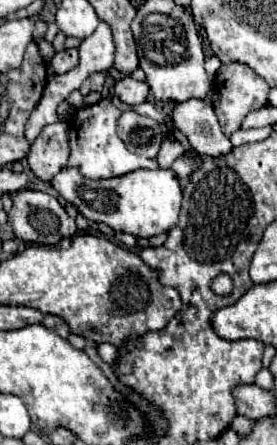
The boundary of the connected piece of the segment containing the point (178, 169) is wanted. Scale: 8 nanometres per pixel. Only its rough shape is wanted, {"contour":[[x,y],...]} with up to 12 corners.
{"contour":[[182,156],[170,166],[182,184],[190,176],[198,160]]}

